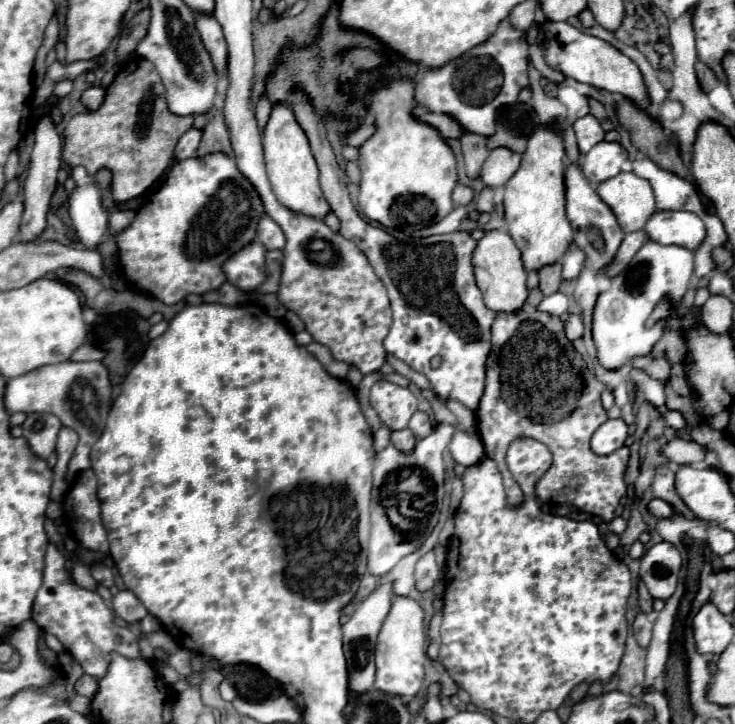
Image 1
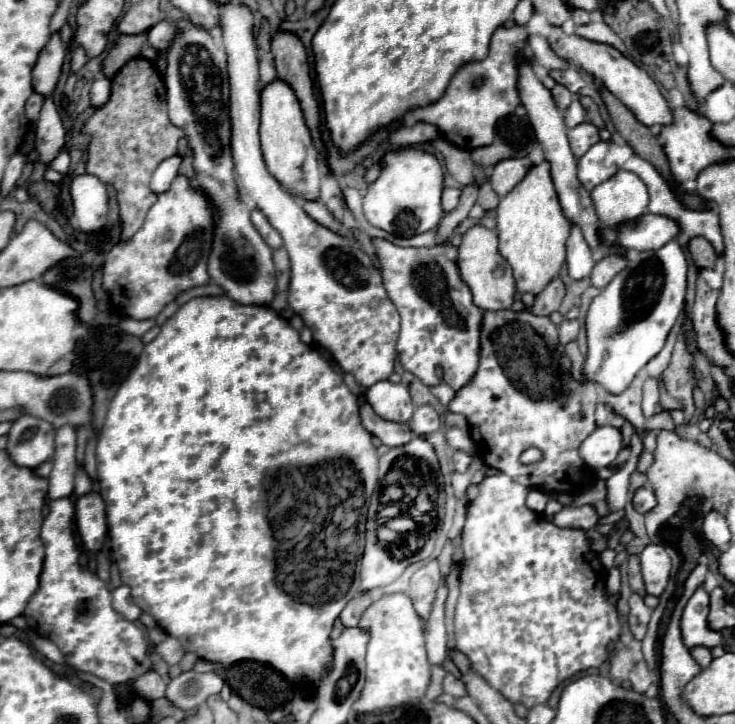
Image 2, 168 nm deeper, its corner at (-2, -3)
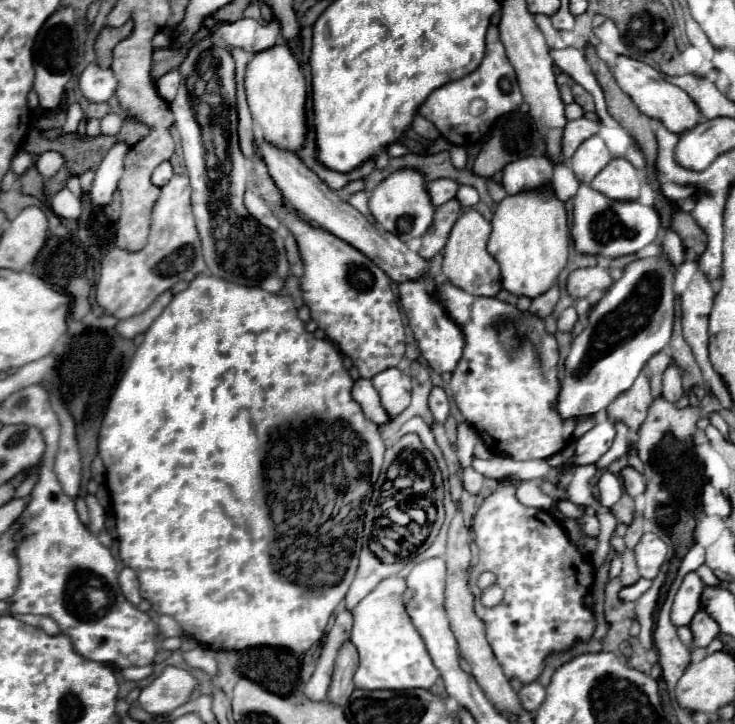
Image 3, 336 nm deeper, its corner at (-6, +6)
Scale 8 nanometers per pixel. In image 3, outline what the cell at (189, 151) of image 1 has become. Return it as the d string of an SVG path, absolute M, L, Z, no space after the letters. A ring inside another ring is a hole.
M164 161L162 165L156 167L156 171L154 171L154 175L152 175L152 183L158 185L158 187L162 187L162 185L172 177L172 175L174 175L174 171L172 171L170 161Z

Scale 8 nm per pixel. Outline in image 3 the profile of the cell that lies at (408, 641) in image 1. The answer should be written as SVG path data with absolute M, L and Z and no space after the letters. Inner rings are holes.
M388 577L352 609L354 629L350 639L360 653L360 667L354 675L358 689L430 689L440 677L418 629L406 613L402 601L404 591L406 581L402 577Z

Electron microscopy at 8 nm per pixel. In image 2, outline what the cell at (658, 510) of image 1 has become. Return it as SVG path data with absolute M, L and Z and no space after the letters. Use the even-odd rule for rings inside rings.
M644 486L644 488L638 488L638 490L634 492L632 506L634 506L634 510L636 510L636 512L640 512L640 514L644 514L644 512L652 510L652 508L656 506L654 492L652 492L652 490L648 490L646 486Z

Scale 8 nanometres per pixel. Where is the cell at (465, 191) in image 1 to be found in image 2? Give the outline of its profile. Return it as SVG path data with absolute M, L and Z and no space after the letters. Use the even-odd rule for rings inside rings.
M444 188L444 192L442 192L442 208L444 208L444 212L454 210L454 206L458 206L458 198L460 198L458 188Z

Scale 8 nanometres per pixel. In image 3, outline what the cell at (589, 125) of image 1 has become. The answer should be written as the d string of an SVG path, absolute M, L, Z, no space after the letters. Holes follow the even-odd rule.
M580 117L576 121L568 121L568 125L564 129L564 139L562 139L564 161L568 161L576 153L576 149L580 147L582 141L586 141L592 135L596 135L598 131L600 131L600 123L588 119L588 117Z

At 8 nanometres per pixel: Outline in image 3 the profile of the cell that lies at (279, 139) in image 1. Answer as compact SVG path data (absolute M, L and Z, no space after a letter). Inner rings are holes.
M282 43L256 53L248 63L246 73L246 95L254 119L254 139L260 137L270 141L270 145L278 145L278 149L290 149L292 153L302 151L308 139L306 81L298 63L290 47Z

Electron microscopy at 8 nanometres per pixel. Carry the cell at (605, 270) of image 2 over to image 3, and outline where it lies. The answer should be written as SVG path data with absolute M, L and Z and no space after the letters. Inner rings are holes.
M586 267L586 269L576 269L570 273L568 283L566 283L566 291L574 297L574 299L582 299L588 297L590 291L600 289L606 291L612 285L612 277L606 269L602 267Z

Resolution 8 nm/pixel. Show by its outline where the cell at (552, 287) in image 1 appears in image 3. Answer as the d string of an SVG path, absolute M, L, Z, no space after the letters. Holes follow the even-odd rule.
M552 285L546 293L542 293L542 295L538 295L538 297L532 299L532 305L530 305L528 311L534 313L534 315L538 315L538 317L542 317L542 319L546 319L552 313L554 305L558 303L558 299L560 299L560 287Z

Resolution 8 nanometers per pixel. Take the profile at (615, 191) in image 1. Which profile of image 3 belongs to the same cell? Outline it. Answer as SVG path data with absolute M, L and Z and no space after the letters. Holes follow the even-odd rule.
M612 159L590 183L598 193L616 201L636 201L640 195L640 179L634 165L626 159Z

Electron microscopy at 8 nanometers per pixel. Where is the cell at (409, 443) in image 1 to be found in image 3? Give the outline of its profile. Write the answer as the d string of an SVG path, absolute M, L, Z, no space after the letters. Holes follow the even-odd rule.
M358 379L354 383L354 389L352 389L352 397L360 403L364 415L374 421L376 425L386 425L388 421L392 421L392 417L384 411L384 407L380 405L380 397L374 389L374 385L370 383L370 379Z

